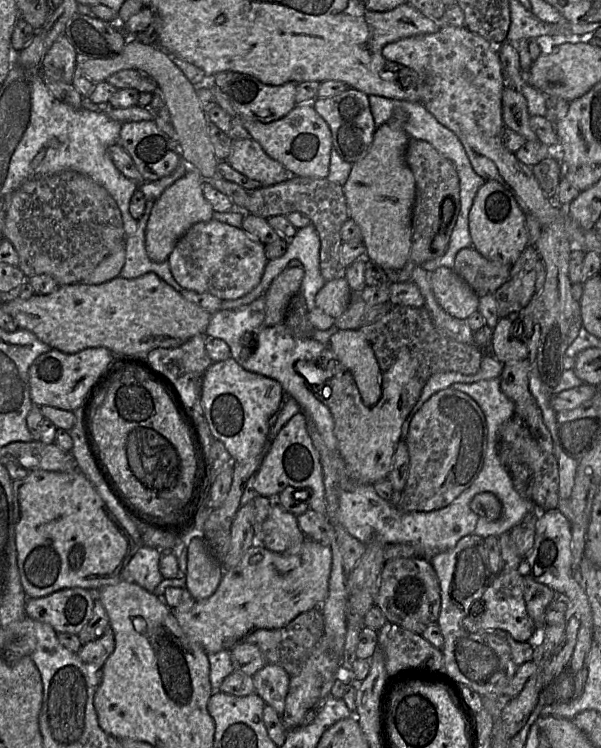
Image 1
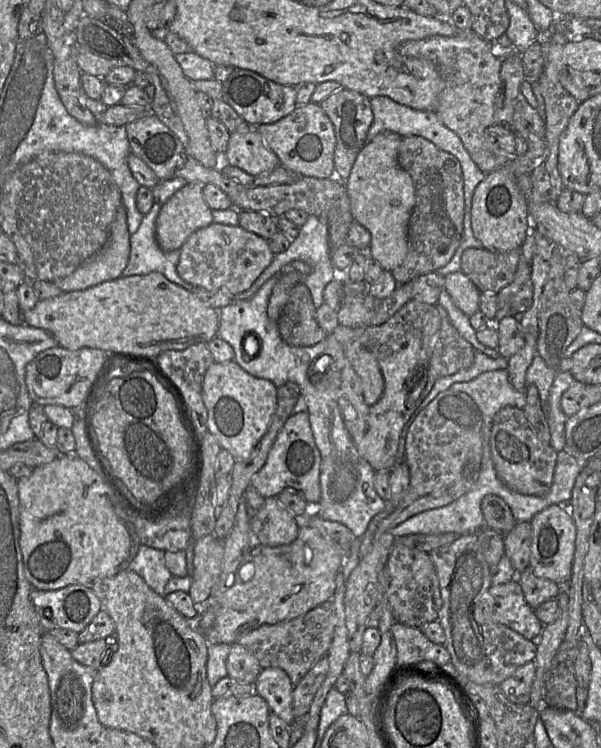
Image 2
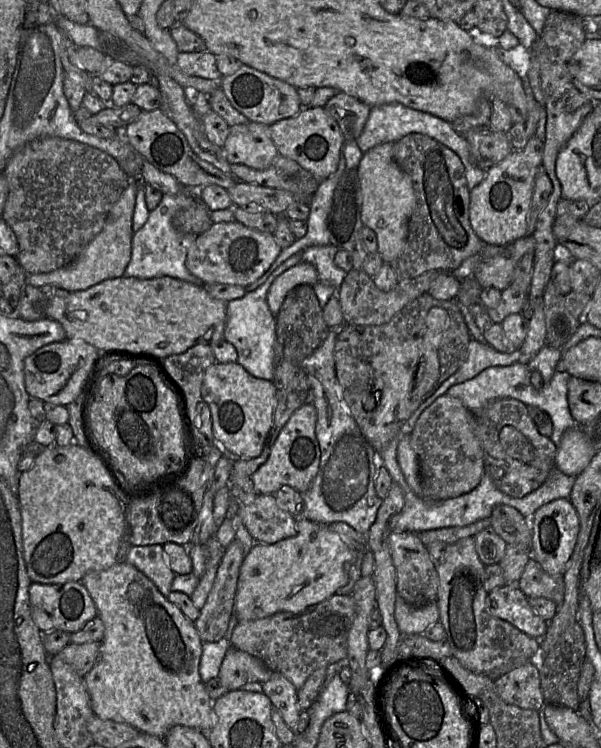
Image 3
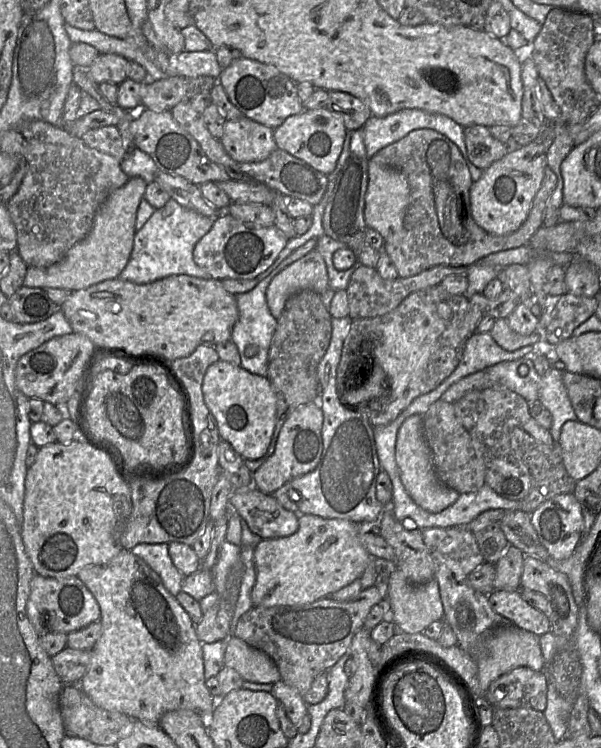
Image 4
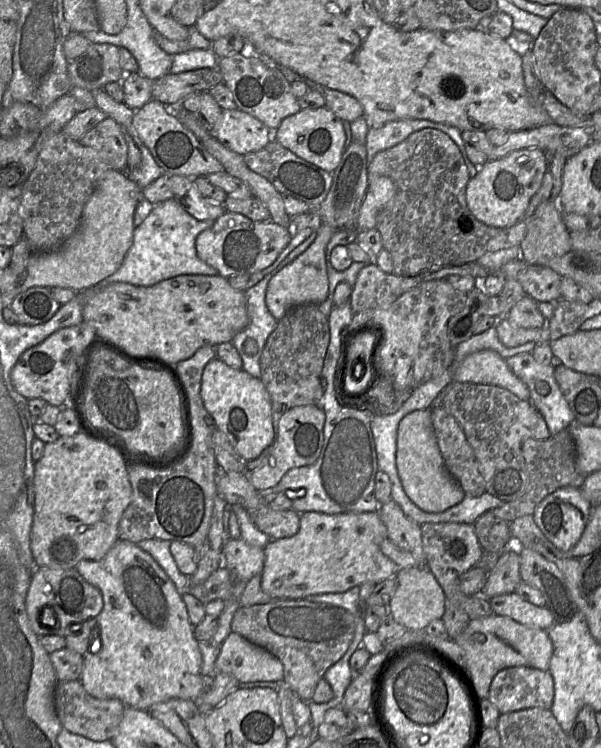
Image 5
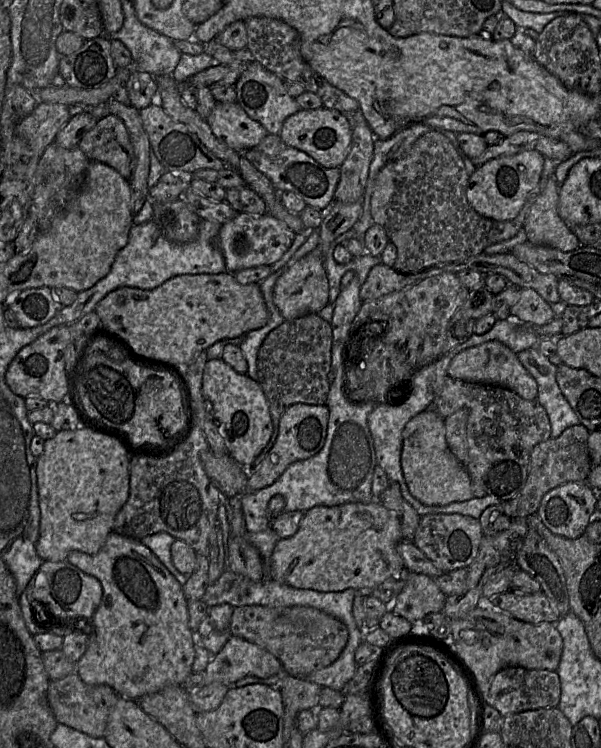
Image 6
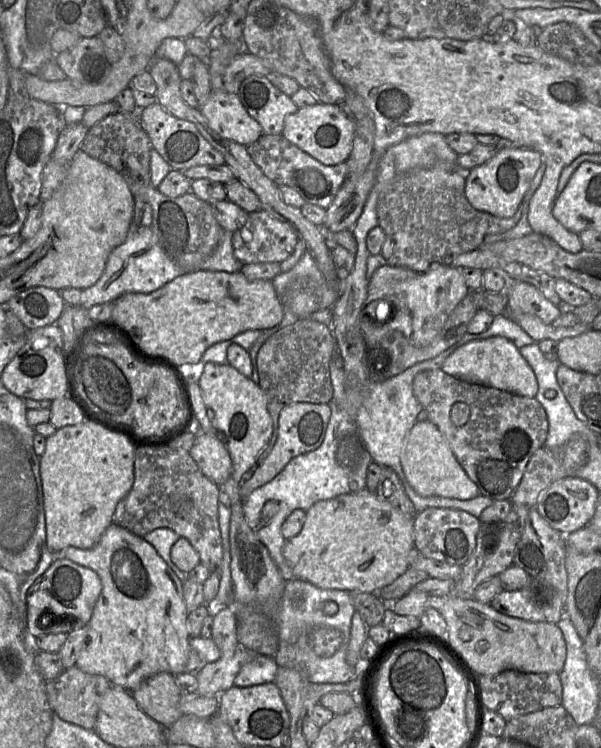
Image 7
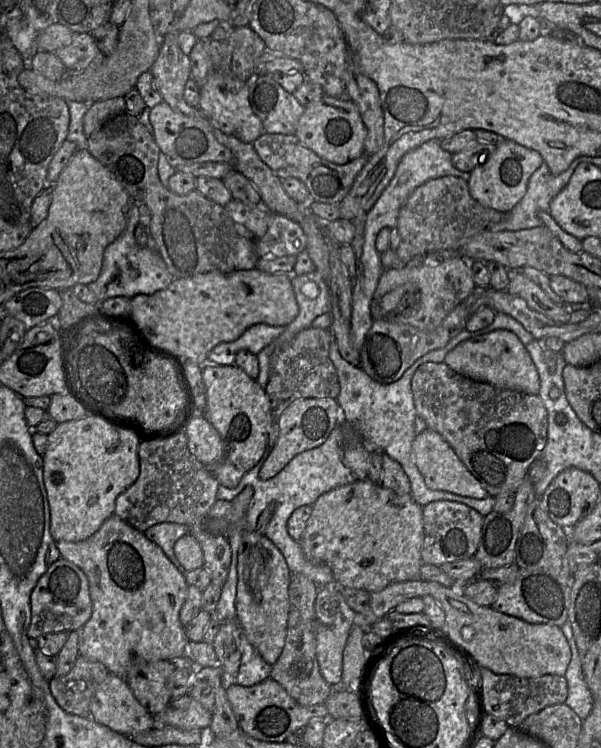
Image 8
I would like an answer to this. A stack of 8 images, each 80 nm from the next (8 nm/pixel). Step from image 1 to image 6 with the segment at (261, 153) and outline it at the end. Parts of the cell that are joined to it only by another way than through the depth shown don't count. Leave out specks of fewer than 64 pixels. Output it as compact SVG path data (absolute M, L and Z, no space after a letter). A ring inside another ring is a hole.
M217 102L206 121L220 141L238 152L255 147L268 135L264 126L250 118L237 102Z

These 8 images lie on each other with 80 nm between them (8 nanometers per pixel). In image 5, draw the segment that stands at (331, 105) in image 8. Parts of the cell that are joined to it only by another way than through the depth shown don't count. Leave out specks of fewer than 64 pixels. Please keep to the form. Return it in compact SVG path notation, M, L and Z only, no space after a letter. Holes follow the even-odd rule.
M326 107L318 109L301 109L284 118L274 131L274 139L283 147L307 162L331 173L345 151L346 134L343 122Z

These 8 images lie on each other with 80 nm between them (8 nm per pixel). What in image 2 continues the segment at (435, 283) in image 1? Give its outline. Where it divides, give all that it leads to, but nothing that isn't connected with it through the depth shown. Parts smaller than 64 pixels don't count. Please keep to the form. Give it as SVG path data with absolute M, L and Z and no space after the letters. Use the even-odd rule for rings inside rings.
M454 272L444 276L445 291L453 303L468 317L471 317L480 307L480 291L474 283L462 272Z

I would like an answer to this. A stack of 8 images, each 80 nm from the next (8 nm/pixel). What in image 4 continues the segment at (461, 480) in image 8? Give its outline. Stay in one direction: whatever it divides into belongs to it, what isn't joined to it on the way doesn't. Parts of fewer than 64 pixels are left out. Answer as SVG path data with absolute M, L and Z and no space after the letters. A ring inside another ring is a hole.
M421 415L409 416L398 429L395 459L404 489L411 499L425 511L439 513L458 499L460 494L443 484L435 472L431 452L424 437Z

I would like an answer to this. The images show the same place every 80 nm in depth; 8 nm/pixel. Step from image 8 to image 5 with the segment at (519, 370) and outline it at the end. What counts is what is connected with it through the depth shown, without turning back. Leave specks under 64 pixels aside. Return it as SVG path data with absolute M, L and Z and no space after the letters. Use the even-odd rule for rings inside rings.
M493 350L468 355L456 368L453 381L500 386L521 400L530 400L527 385L511 371L506 359Z

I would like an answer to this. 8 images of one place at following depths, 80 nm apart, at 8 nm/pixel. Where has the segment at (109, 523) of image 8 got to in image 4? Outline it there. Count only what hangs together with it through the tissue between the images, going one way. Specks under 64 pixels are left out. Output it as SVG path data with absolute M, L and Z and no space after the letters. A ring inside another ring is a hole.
M126 549L106 564L84 567L77 576L100 607L102 633L90 649L87 671L78 683L92 702L102 709L121 712L149 725L159 725L164 713L178 709L208 716L217 699L205 683L202 643L196 635L196 625L176 597L165 588L160 576L143 559Z

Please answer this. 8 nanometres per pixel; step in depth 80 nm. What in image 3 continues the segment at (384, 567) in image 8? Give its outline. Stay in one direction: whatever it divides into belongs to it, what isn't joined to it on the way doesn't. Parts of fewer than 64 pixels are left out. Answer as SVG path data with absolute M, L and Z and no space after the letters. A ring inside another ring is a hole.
M305 517L296 519L296 535L274 544L256 543L239 572L234 615L238 621L262 619L280 612L298 614L332 597L349 581L355 550L328 528Z

